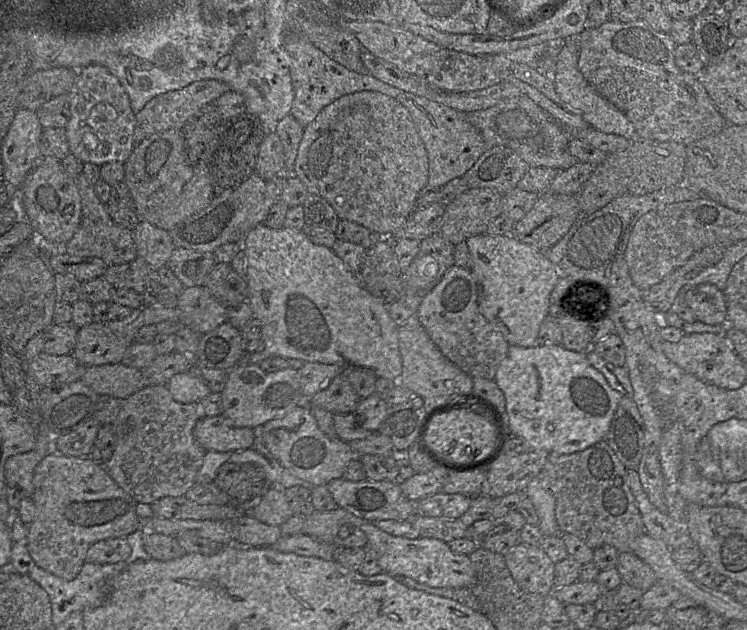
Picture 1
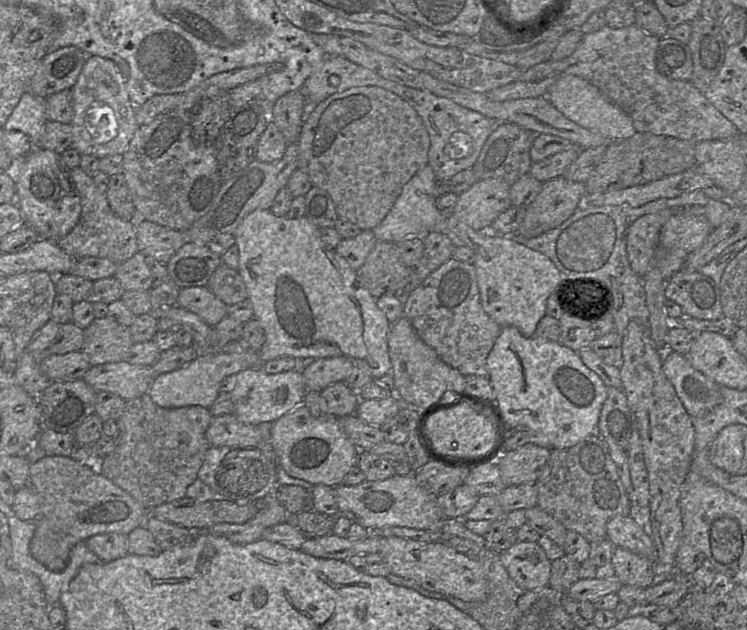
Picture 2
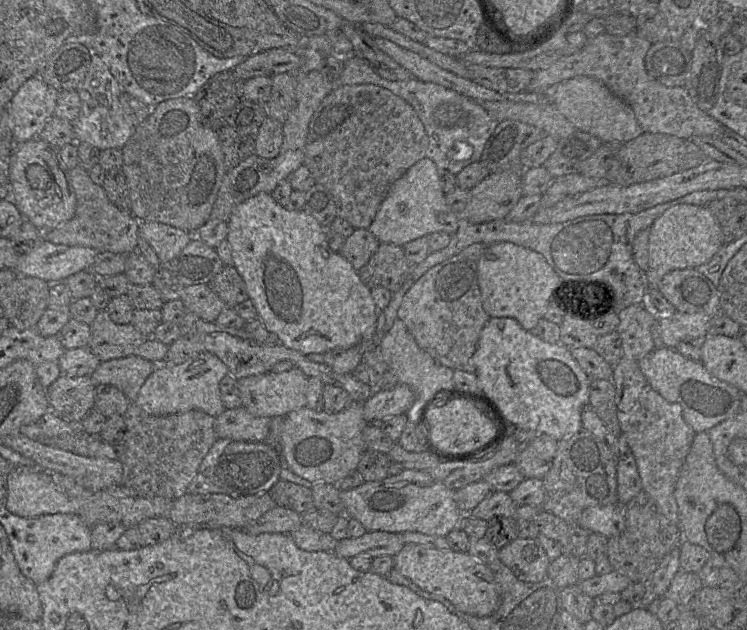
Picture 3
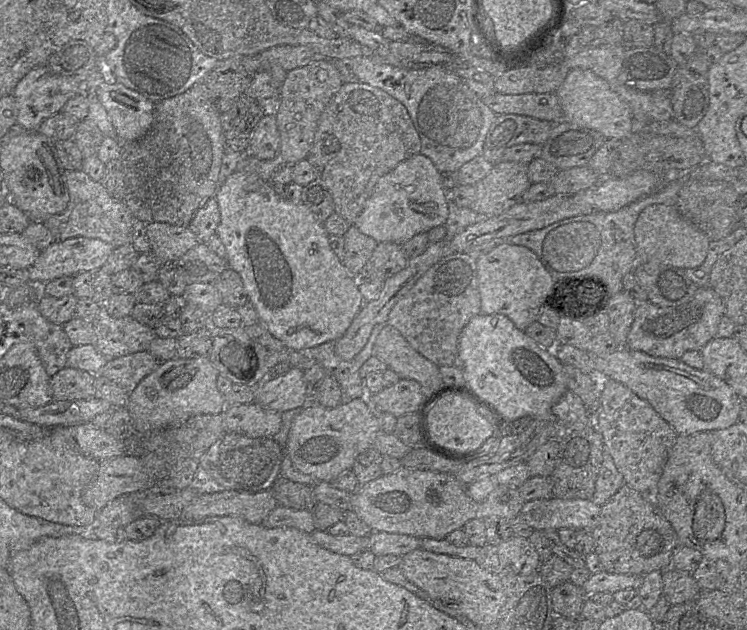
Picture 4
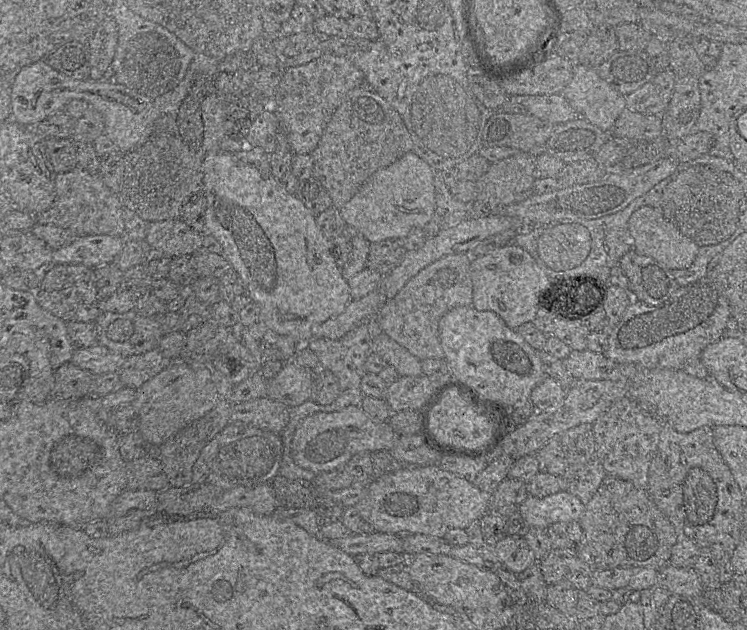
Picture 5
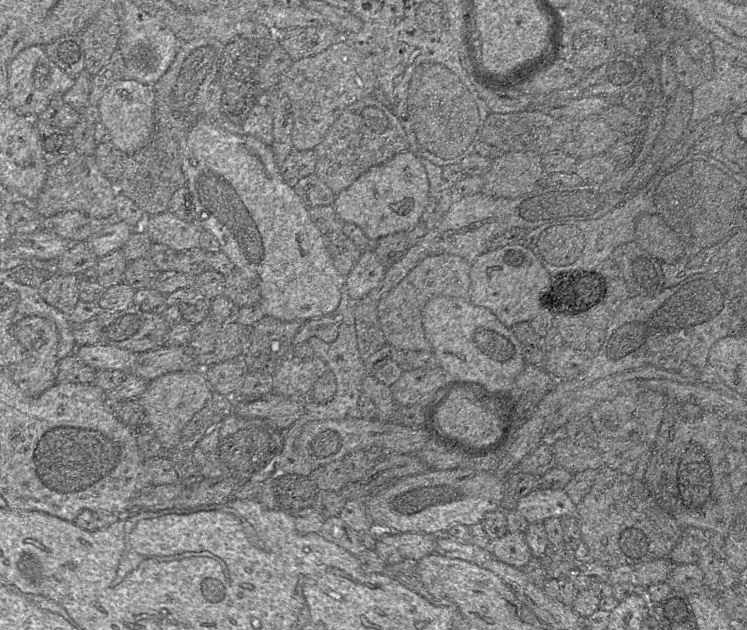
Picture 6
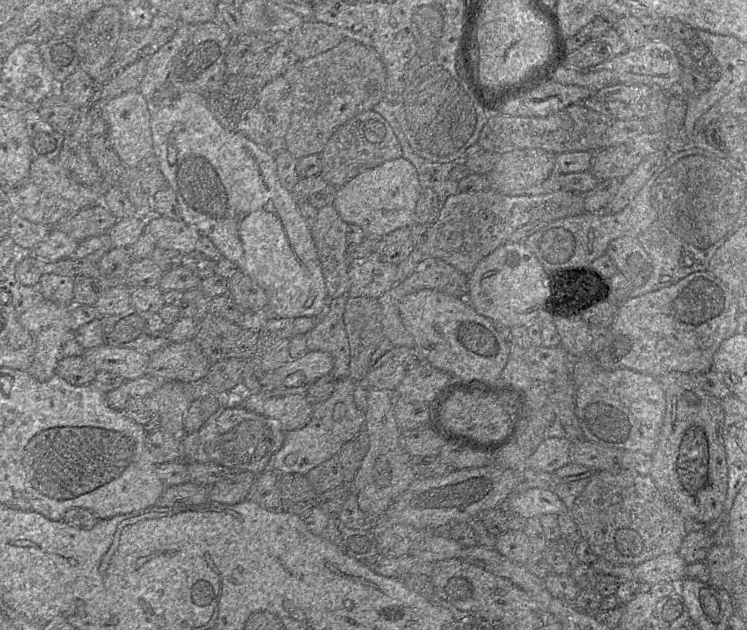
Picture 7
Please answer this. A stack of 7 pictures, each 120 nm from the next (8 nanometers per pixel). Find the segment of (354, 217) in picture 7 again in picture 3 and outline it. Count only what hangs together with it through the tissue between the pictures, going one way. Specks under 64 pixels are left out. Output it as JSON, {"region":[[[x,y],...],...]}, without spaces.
{"region":[[[428,157],[416,162],[390,187],[368,230],[379,243],[398,246],[435,232],[449,235],[458,228],[459,215],[446,204],[435,163]]]}

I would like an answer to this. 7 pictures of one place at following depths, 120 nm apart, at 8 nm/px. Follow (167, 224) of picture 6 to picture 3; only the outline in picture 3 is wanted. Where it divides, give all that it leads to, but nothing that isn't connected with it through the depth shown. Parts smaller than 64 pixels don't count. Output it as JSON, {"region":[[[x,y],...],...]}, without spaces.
{"region":[[[140,222],[139,236],[153,248],[162,265],[173,260],[193,235],[194,233],[160,222]]]}

